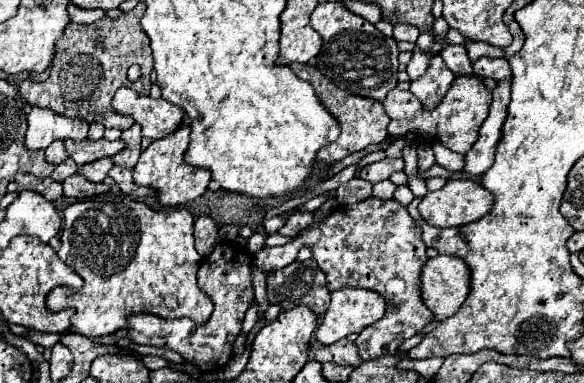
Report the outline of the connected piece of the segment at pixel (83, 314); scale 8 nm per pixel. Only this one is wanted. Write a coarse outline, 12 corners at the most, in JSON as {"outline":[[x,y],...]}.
{"outline":[[129,196],[63,212],[59,258],[81,292],[71,332],[101,338],[133,314],[205,324],[187,210]]}

